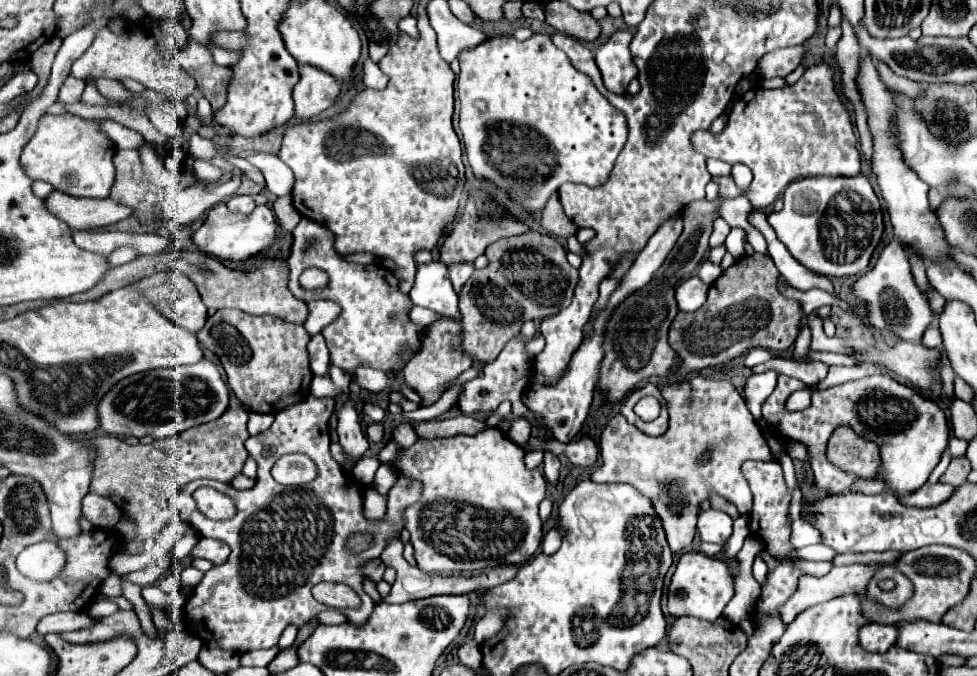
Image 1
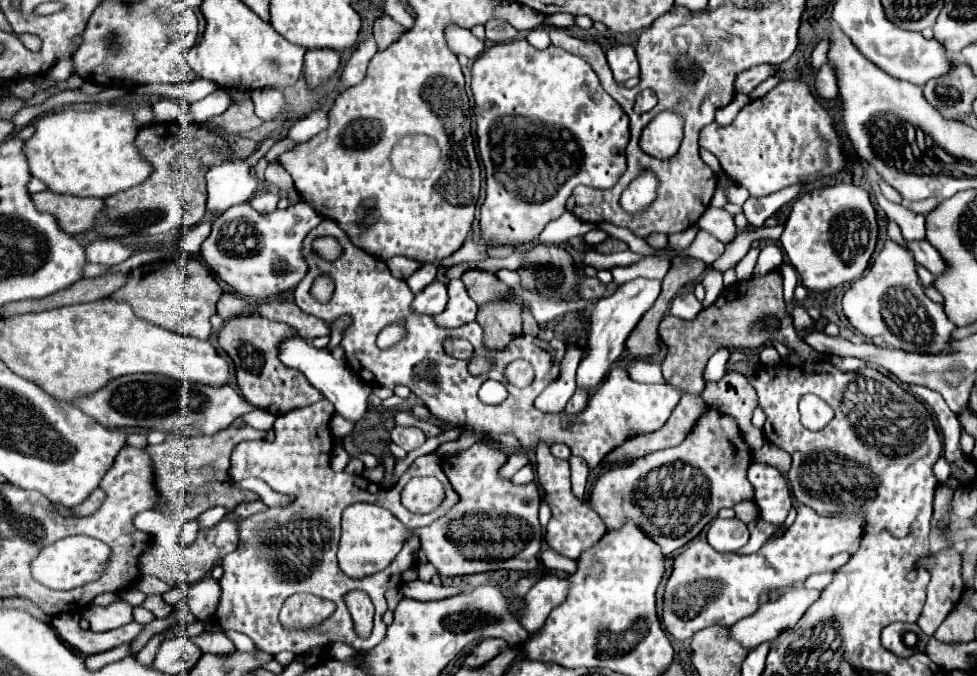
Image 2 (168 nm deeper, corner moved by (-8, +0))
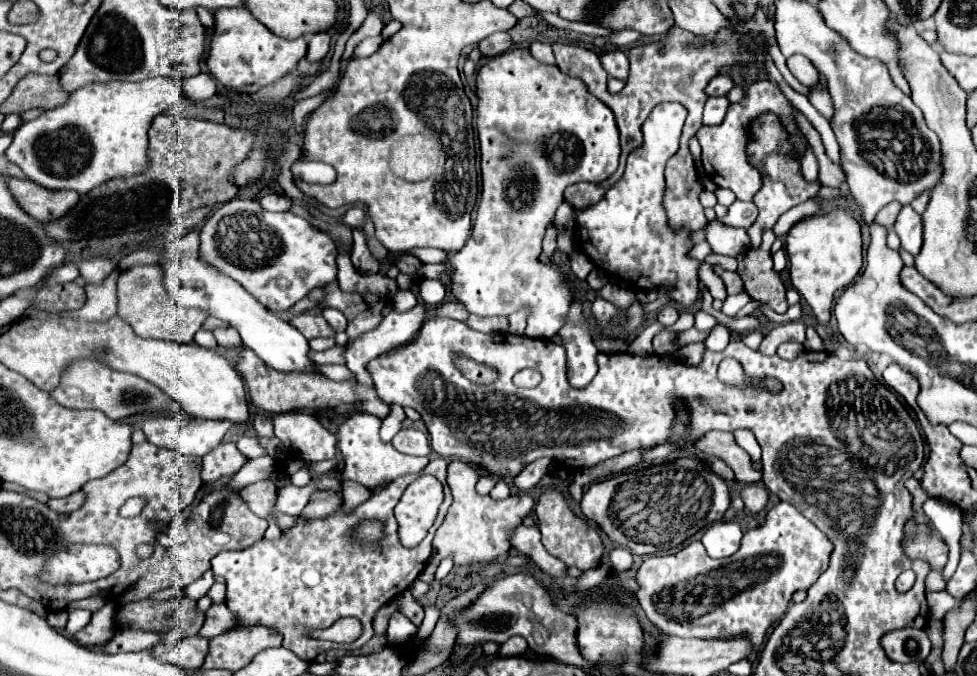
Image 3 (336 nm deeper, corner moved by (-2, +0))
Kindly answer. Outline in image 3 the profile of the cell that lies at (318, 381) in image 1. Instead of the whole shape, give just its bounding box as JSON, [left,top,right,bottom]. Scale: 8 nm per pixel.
[164,229,318,373]

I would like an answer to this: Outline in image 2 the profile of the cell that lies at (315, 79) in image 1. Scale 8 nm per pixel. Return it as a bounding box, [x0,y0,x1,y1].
[304,49,340,85]

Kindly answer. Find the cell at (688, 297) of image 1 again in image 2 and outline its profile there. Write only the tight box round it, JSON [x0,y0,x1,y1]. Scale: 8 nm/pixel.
[670,293,702,319]

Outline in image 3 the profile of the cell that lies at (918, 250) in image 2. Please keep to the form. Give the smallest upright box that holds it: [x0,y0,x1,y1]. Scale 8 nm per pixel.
[894,205,922,255]

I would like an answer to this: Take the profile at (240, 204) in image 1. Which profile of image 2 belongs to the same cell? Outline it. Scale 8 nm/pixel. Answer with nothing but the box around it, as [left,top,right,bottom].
[250,193,280,213]

